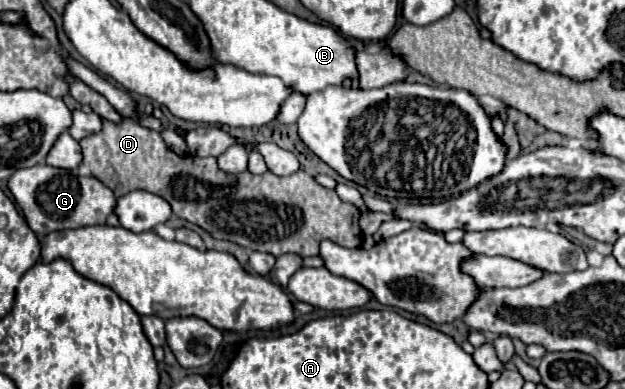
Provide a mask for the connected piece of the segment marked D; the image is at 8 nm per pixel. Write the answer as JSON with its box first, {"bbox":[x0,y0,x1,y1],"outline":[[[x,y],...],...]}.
{"bbox":[78,116,362,256],"outline":[[[122,116],[120,124],[114,124],[102,118],[102,130],[92,134],[80,142],[82,162],[78,164],[78,174],[92,176],[108,186],[116,198],[132,192],[146,190],[160,198],[164,198],[174,214],[182,220],[198,224],[214,238],[230,240],[234,244],[242,244],[248,250],[268,252],[272,256],[282,254],[300,254],[300,256],[318,256],[320,240],[332,240],[344,248],[358,248],[362,244],[362,230],[358,226],[360,210],[354,204],[342,202],[338,194],[330,188],[320,186],[314,176],[308,172],[294,172],[290,176],[276,176],[272,172],[264,172],[262,176],[254,176],[252,172],[228,174],[222,172],[216,164],[216,158],[200,158],[200,156],[178,156],[174,150],[166,146],[162,136],[156,130],[144,128],[136,116]]]}

